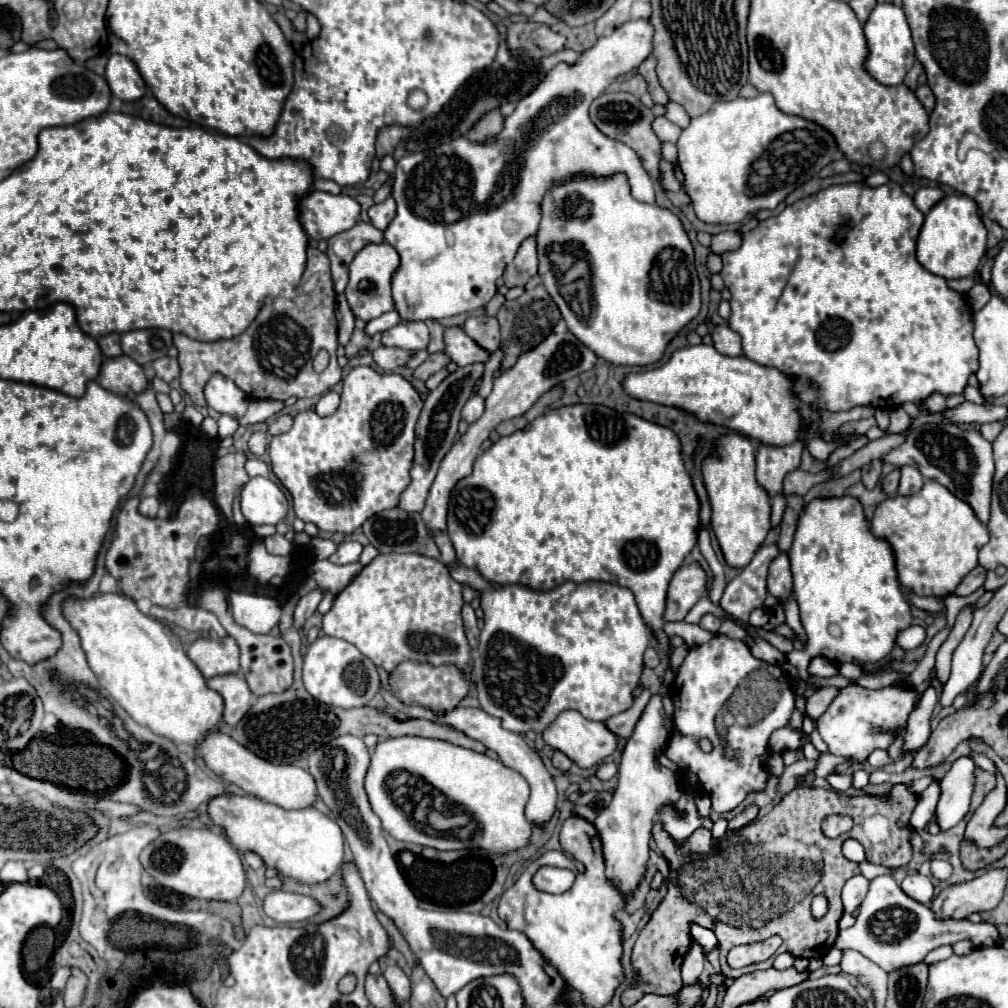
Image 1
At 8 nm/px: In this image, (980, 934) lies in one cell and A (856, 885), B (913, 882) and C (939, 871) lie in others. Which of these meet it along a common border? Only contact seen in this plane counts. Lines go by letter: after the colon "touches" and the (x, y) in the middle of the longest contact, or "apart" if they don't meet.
A: touches (864, 897)
B: touches (910, 896)
C: apart

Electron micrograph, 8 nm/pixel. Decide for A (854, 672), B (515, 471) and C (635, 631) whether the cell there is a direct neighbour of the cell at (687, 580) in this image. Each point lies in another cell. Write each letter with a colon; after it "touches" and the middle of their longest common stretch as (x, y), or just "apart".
A: apart
B: touches (666, 594)
C: apart

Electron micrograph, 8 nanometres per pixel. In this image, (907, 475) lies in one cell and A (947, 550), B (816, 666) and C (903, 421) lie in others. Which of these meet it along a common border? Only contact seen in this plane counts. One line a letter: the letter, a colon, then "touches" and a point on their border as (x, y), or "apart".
A: touches (911, 494)
B: apart
C: apart

